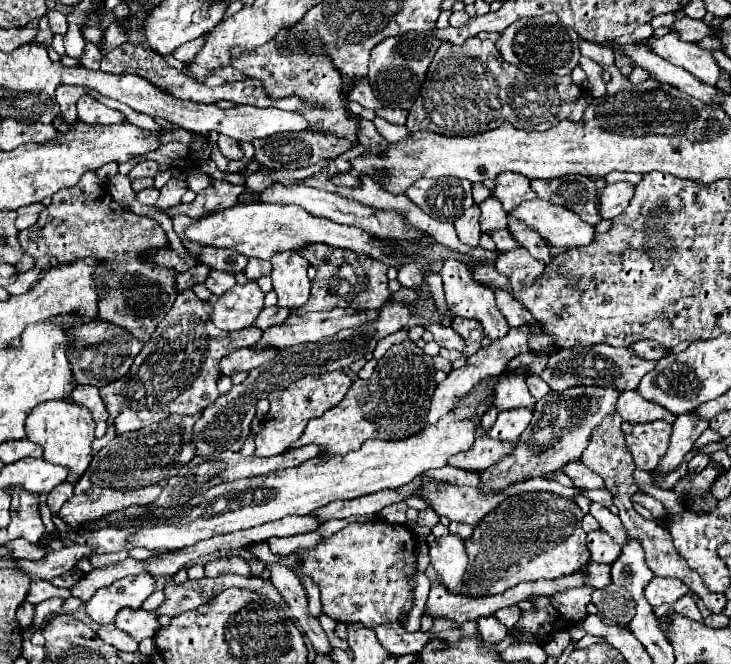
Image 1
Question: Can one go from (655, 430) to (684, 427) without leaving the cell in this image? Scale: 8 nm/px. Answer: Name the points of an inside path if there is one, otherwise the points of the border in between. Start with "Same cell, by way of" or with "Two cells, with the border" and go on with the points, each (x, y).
Two cells, with the border (652, 472), (654, 472), (660, 466), (660, 461), (662, 460), (662, 457), (666, 456), (667, 450), (670, 446), (670, 437), (673, 431), (673, 424)

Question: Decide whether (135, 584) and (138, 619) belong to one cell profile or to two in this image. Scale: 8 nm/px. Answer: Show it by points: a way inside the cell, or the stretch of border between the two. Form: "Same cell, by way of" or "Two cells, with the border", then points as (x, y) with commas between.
Two cells, with the border (113, 624), (115, 618), (118, 616), (118, 613), (122, 609), (141, 608)

